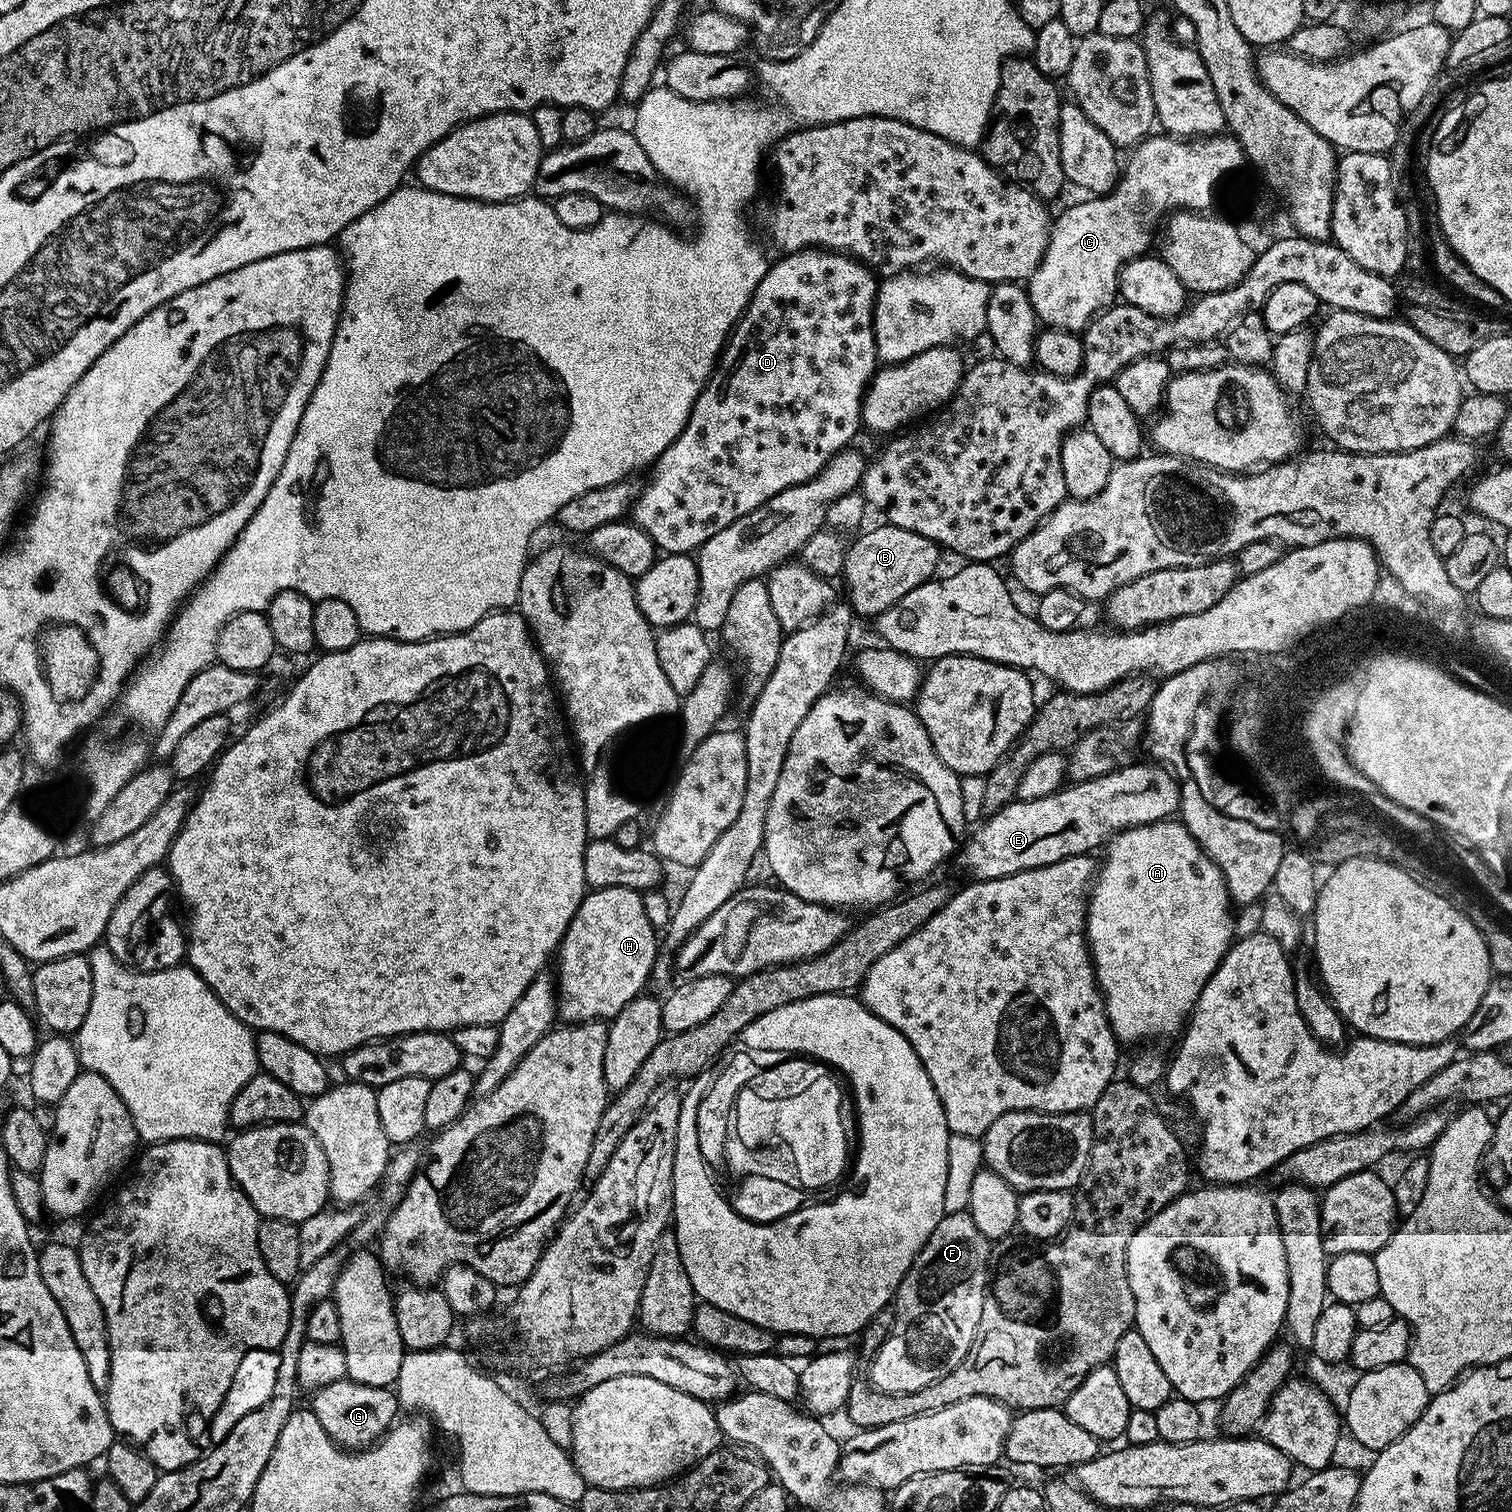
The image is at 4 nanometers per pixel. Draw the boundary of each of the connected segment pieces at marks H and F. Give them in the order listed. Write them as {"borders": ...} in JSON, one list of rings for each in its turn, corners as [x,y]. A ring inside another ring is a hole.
{"borders":[[[[597,888],[589,891],[578,906],[566,934],[560,939],[555,961],[556,1015],[564,1024],[587,1024],[589,1020],[610,1022],[622,1006],[645,991],[644,983],[653,975],[658,959],[657,929],[650,926],[641,893],[632,888]]],[[[967,1211],[945,1214],[898,1286],[894,1297],[896,1313],[890,1319],[888,1334],[875,1349],[876,1357],[868,1368],[867,1379],[871,1387],[877,1392],[897,1396],[922,1390],[922,1386],[930,1386],[930,1382],[938,1382],[938,1378],[950,1374],[950,1370],[954,1370],[954,1366],[958,1366],[958,1362],[966,1358],[970,1346],[976,1340],[978,1322],[982,1318],[984,1293],[987,1292],[989,1283],[989,1240],[984,1237],[982,1230],[978,1230],[978,1226],[974,1226]]]]}

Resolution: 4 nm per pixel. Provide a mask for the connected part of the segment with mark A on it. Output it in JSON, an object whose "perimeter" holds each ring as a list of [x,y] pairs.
{"perimeter":[[[1169,818],[1159,820],[1157,824],[1142,824],[1137,828],[1128,828],[1125,832],[1116,833],[1103,849],[1104,861],[1099,861],[1098,875],[1090,889],[1088,915],[1084,917],[1084,935],[1088,937],[1088,951],[1092,953],[1096,984],[1100,987],[1100,995],[1104,997],[1104,1012],[1108,1015],[1108,1025],[1112,1027],[1112,1032],[1121,1045],[1136,1044],[1139,1040],[1152,1040],[1155,1036],[1175,1037],[1185,1027],[1186,1017],[1196,1007],[1196,999],[1202,994],[1206,982],[1212,977],[1234,940],[1234,916],[1231,911],[1228,913],[1230,897],[1222,870],[1192,836],[1191,827],[1187,823],[1179,824],[1178,821],[1179,819]]]}

